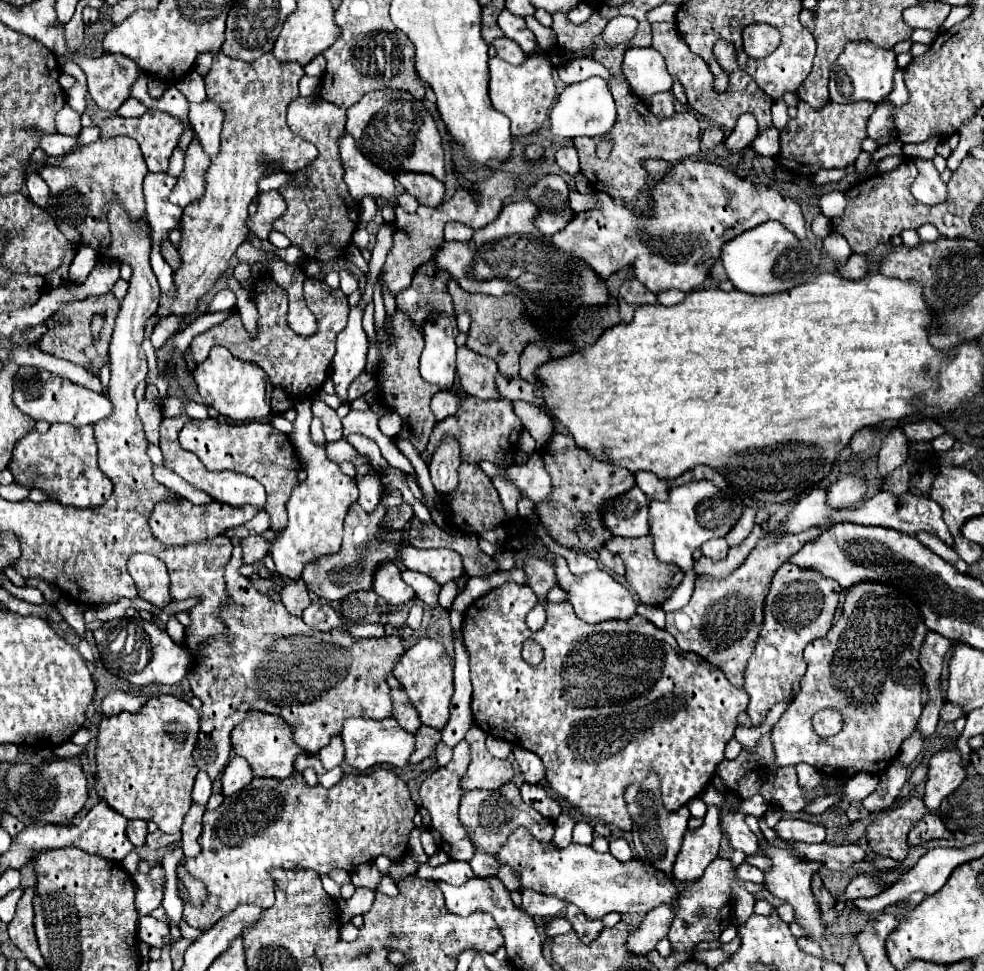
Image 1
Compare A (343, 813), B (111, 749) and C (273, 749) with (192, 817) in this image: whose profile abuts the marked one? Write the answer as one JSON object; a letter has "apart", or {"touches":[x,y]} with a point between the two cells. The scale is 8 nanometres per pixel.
{"A":{"touches":[198,837]},"B":{"touches":[184,815]},"C":"apart"}

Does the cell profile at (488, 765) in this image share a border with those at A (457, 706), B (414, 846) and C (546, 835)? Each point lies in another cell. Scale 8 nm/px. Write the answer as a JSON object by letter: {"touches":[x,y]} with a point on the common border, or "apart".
{"A":{"touches":[468,729]},"B":"apart","C":{"touches":[486,789]}}

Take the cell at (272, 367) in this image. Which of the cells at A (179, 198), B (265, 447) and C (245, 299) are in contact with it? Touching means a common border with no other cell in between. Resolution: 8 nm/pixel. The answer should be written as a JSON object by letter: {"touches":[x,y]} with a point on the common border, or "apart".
{"A":"apart","B":"apart","C":{"touches":[258,318]}}

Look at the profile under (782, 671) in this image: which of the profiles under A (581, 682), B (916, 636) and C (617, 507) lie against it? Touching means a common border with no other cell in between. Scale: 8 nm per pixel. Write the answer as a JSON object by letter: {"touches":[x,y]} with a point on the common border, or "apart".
{"A":{"touches":[748,698]},"B":{"touches":[806,661]},"C":"apart"}

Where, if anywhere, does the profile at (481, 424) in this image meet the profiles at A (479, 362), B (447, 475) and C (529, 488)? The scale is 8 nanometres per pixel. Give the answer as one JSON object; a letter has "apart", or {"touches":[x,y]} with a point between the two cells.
{"A":{"touches":[479,398]},"B":{"touches":[456,445]},"C":{"touches":[489,461]}}

